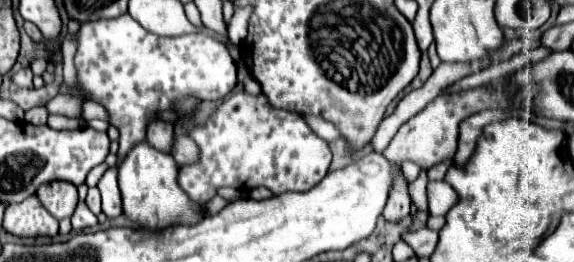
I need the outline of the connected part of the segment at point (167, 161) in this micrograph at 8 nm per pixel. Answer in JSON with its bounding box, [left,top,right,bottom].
[118,141,202,229]

